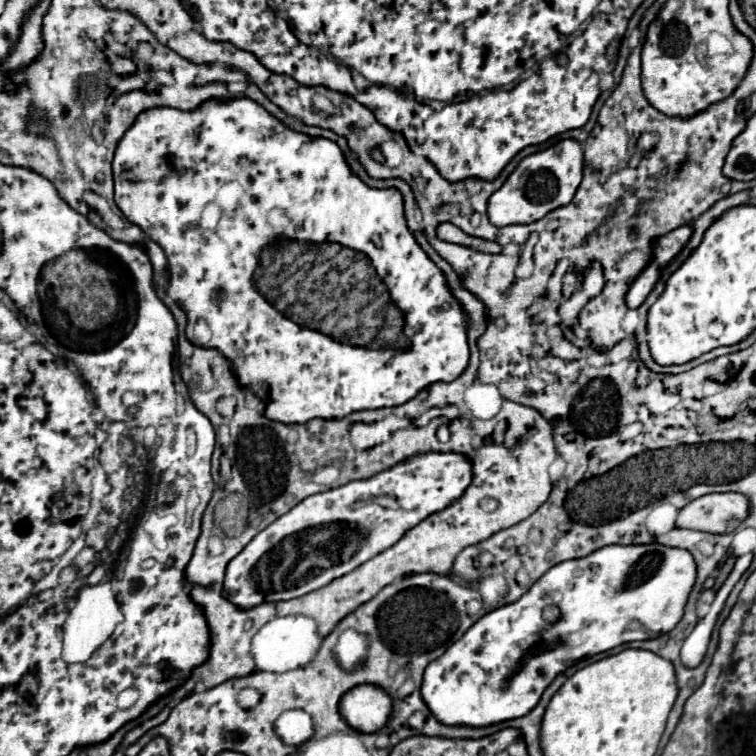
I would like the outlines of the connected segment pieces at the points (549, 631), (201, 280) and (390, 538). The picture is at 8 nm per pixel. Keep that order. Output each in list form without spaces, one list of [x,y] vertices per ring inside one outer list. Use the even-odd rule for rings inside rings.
[[[648,543],[648,545],[608,545],[608,547],[602,547],[602,549],[586,555],[586,557],[582,557],[582,559],[572,559],[572,561],[558,563],[550,571],[546,571],[516,603],[510,603],[510,605],[504,605],[504,607],[498,607],[498,609],[486,613],[454,645],[450,645],[450,649],[446,649],[446,653],[440,659],[432,661],[426,667],[426,671],[424,671],[420,695],[422,695],[424,703],[428,705],[430,713],[434,713],[434,717],[440,723],[444,723],[444,725],[488,727],[488,725],[496,725],[496,723],[510,721],[510,719],[516,719],[516,717],[524,717],[526,713],[530,713],[536,707],[536,703],[540,701],[544,689],[556,679],[556,675],[564,673],[576,661],[580,661],[584,657],[592,657],[592,655],[604,653],[604,651],[610,651],[610,649],[614,649],[618,645],[624,645],[624,643],[630,643],[630,641],[654,639],[660,633],[668,633],[670,629],[674,629],[678,625],[678,621],[682,619],[686,601],[688,601],[688,595],[690,595],[694,583],[696,583],[696,563],[694,563],[692,553],[686,551],[686,549],[666,547],[666,545],[660,545],[660,543]],[[548,607],[556,607],[558,609],[558,617],[556,619],[544,617],[544,611]]]
[[[248,97],[226,101],[208,99],[192,111],[174,107],[142,111],[116,145],[112,173],[114,201],[118,209],[166,253],[170,277],[168,295],[188,317],[188,341],[200,345],[194,337],[194,325],[198,319],[204,319],[212,331],[212,339],[206,347],[220,349],[230,361],[238,385],[266,403],[264,415],[268,419],[292,425],[308,423],[310,419],[342,419],[362,409],[396,407],[416,397],[418,391],[434,381],[454,381],[466,369],[470,357],[466,343],[466,315],[452,297],[442,271],[428,259],[408,231],[402,193],[398,189],[372,189],[362,183],[350,171],[334,141],[308,137],[290,129]],[[274,207],[282,207],[288,213],[292,221],[290,227],[272,229],[266,223],[266,213]],[[280,239],[340,243],[368,255],[376,273],[386,283],[394,305],[404,313],[408,347],[348,347],[278,313],[256,287],[248,283],[248,277],[254,275],[262,249],[268,249]]]
[[[424,453],[382,471],[364,481],[350,481],[342,487],[316,493],[300,501],[294,509],[278,517],[272,525],[260,531],[228,565],[222,585],[222,595],[238,609],[252,609],[260,603],[278,603],[302,597],[330,581],[354,571],[364,561],[392,547],[410,527],[418,525],[428,515],[442,511],[462,497],[472,481],[472,465],[458,453]]]

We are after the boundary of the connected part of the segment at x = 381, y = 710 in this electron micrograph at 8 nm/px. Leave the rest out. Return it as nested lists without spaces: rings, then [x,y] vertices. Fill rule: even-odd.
[[[354,685],[342,695],[338,705],[342,719],[360,733],[380,731],[392,715],[392,697],[378,685]]]

